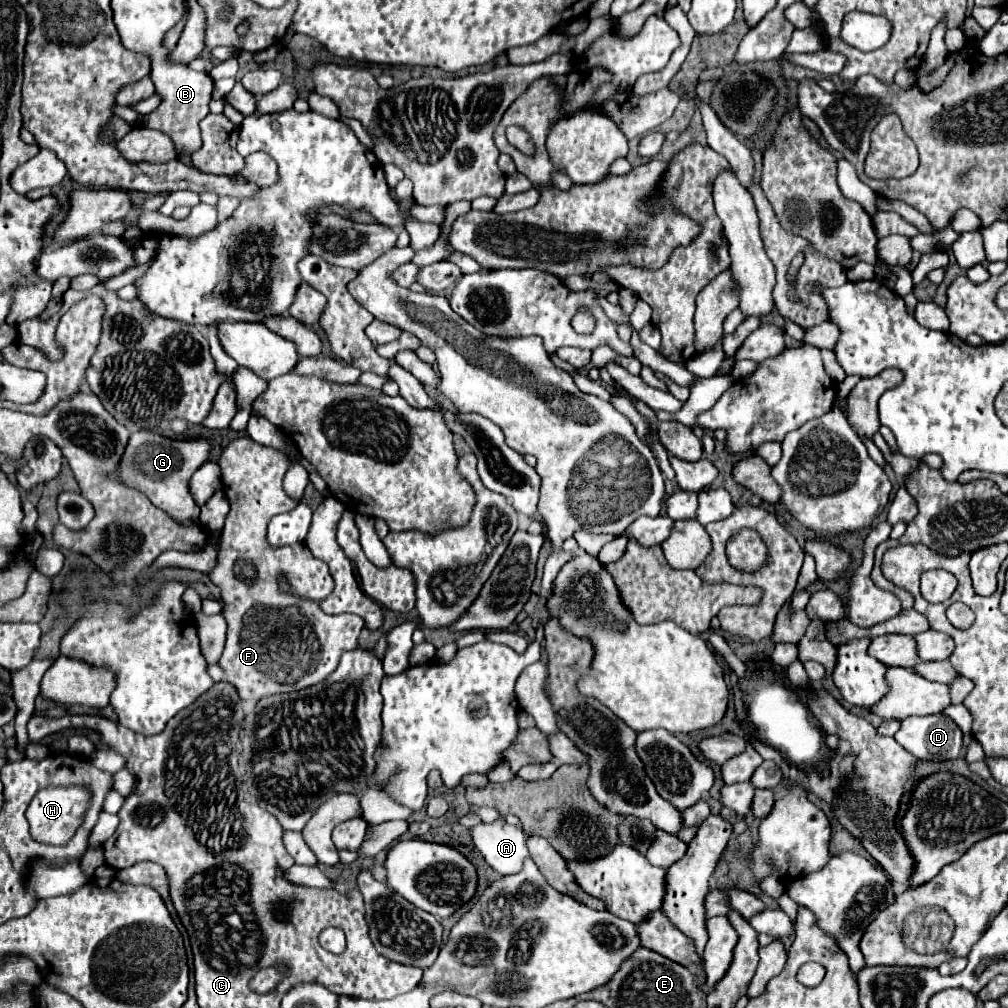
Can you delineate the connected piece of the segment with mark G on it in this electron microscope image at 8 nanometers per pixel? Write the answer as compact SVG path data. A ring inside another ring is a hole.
M139 430L129 438L127 450L121 460L119 476L127 486L133 486L139 492L147 494L153 506L161 508L175 520L199 522L199 506L191 500L189 478L201 464L209 460L209 454L211 454L211 442L203 436L193 440L179 440L161 436L157 432Z

